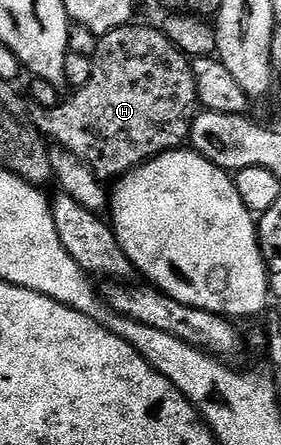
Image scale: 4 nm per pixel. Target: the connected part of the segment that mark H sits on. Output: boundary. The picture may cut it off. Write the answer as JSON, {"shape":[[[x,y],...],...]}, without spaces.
{"shape":[[[135,22],[106,33],[93,51],[91,77],[85,86],[74,89],[72,96],[68,100],[66,97],[56,108],[30,105],[33,122],[44,137],[55,139],[54,143],[60,148],[71,148],[71,140],[79,140],[83,160],[104,182],[118,181],[120,176],[163,152],[182,149],[191,134],[191,121],[197,115],[199,98],[191,60],[164,31],[155,28],[142,28]]]}

